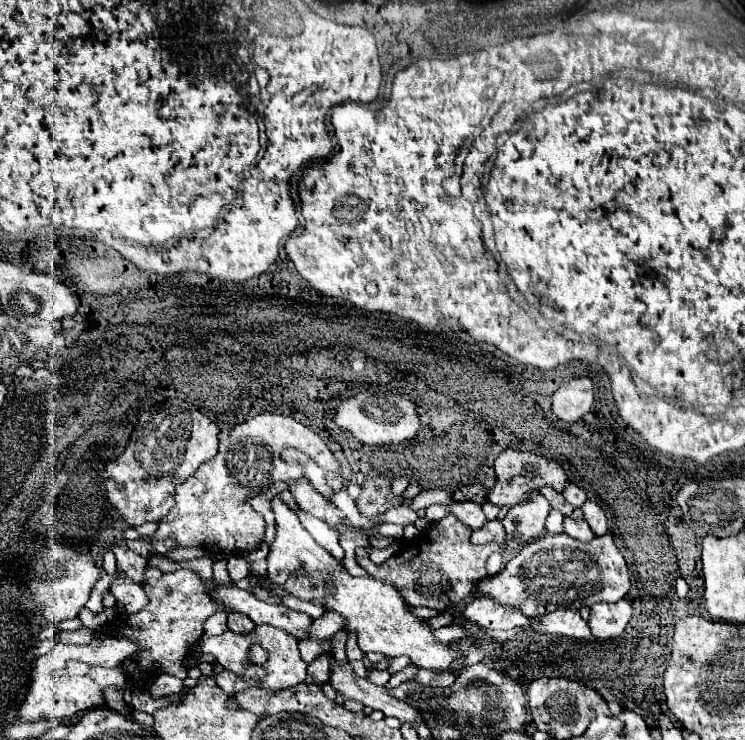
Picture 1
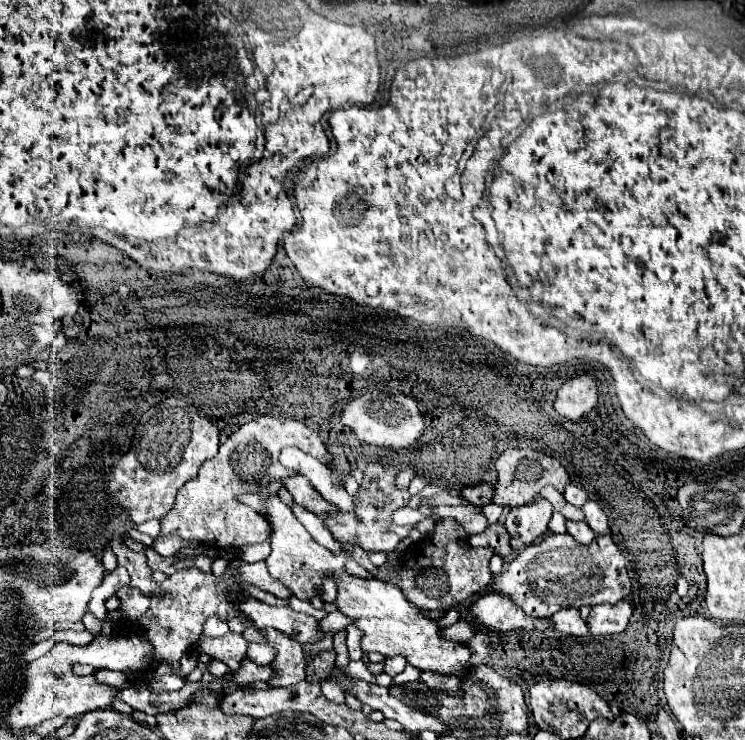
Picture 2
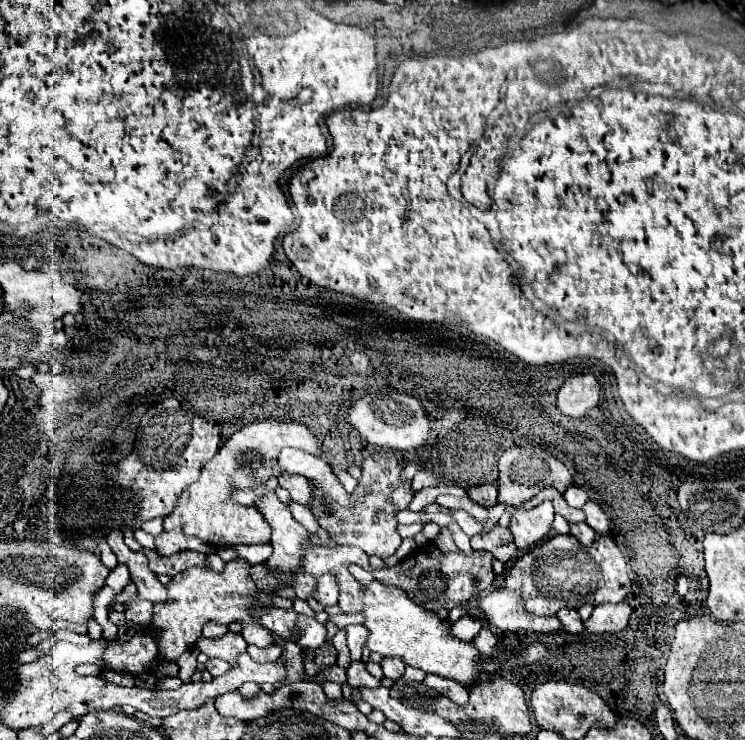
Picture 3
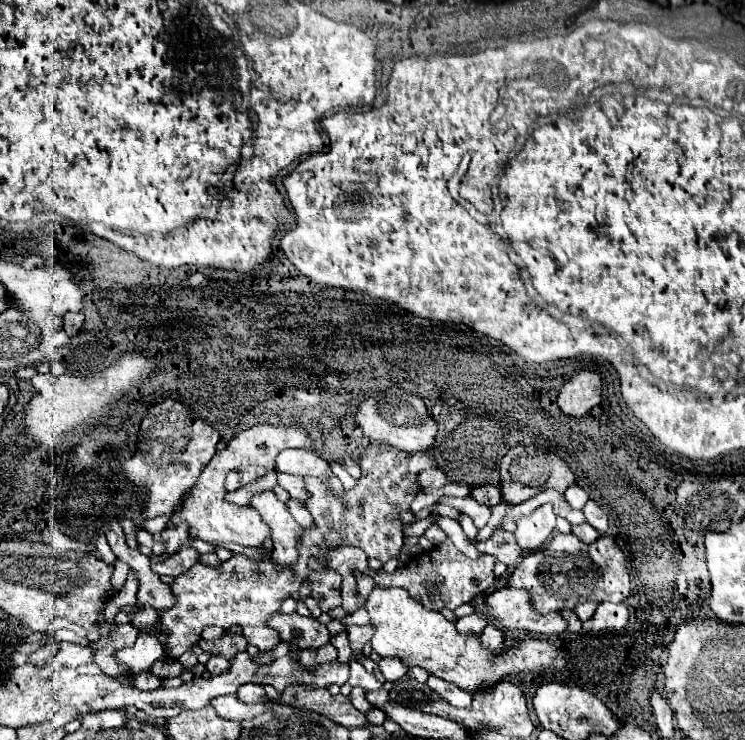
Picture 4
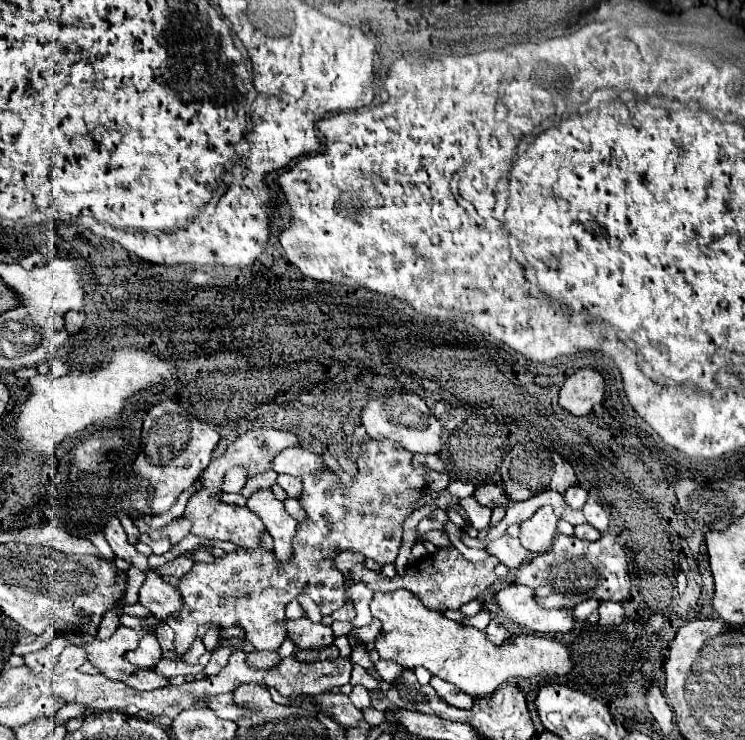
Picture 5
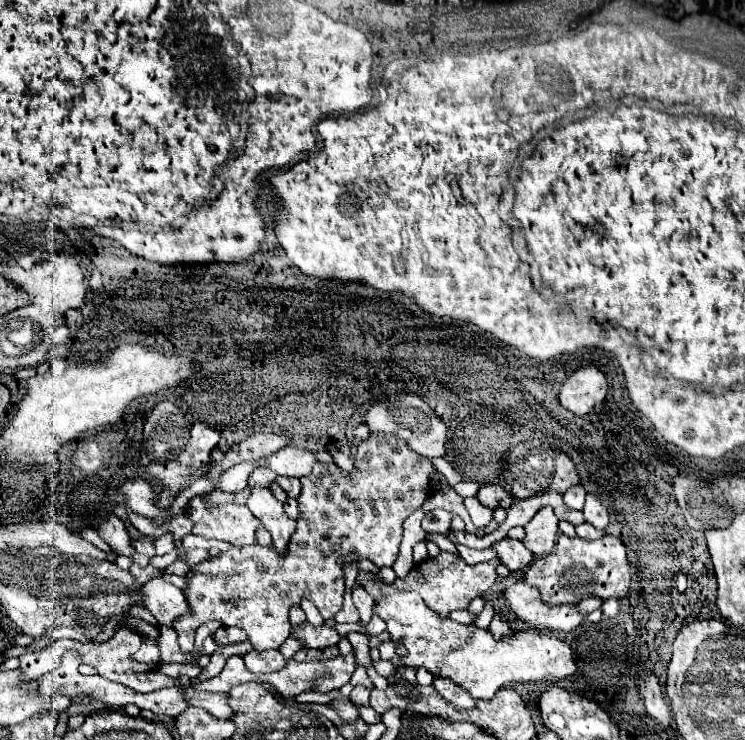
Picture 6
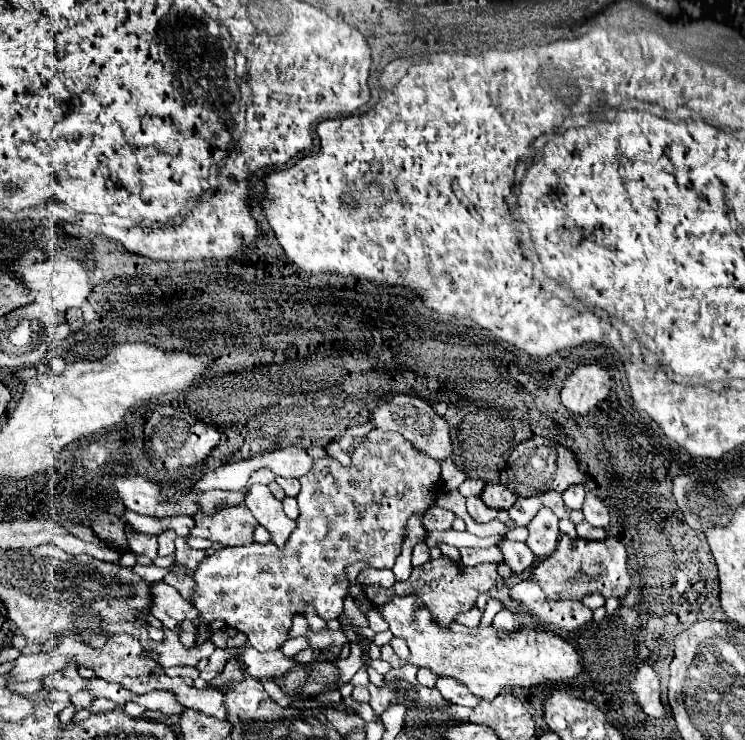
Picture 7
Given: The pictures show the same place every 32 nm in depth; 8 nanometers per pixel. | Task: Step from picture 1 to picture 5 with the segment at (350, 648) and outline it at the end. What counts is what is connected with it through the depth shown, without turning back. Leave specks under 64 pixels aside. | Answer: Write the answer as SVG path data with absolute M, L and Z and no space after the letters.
M374 620L372 624L368 624L368 626L364 626L364 628L354 628L350 634L352 634L358 642L362 642L364 646L370 646L370 642L372 642L372 638L376 636L378 630L380 630L380 624L376 624L376 620Z

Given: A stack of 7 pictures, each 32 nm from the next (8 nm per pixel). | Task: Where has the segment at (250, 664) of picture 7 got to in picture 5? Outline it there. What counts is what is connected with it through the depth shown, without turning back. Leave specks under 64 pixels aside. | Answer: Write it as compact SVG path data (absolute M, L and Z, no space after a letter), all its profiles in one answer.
M252 652L248 654L248 662L254 664L254 668L272 668L272 664L278 664L280 656L276 652Z

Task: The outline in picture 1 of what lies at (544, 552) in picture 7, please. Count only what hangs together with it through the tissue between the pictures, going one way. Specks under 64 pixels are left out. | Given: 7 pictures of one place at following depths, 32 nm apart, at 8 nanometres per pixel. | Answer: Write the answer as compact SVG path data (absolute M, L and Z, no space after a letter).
M538 490L532 492L528 500L514 504L508 510L506 518L502 520L506 530L506 548L516 552L524 544L542 536L548 510L550 510L550 504Z

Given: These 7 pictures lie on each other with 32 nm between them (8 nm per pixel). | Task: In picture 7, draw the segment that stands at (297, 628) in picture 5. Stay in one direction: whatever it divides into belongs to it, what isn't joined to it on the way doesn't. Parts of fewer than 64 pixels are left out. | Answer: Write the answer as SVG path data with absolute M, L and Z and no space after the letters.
M308 628L306 638L308 638L310 646L318 648L318 650L324 650L328 646L342 646L342 644L348 642L348 638L344 636L344 632L340 632L340 630L328 630L328 628L324 628L320 632L314 632L312 628Z

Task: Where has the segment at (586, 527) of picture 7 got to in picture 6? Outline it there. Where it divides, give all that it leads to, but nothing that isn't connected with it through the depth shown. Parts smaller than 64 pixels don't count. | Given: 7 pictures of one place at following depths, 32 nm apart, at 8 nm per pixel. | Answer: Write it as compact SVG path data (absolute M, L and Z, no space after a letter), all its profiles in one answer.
M580 524L580 526L576 526L576 534L580 536L580 538L586 538L586 540L598 540L598 538L602 538L604 536L604 532L602 530L596 530L594 526L590 526L590 524Z

